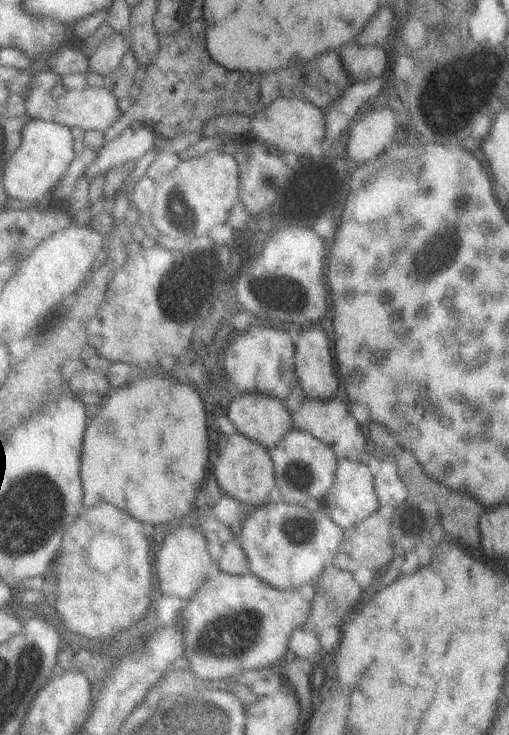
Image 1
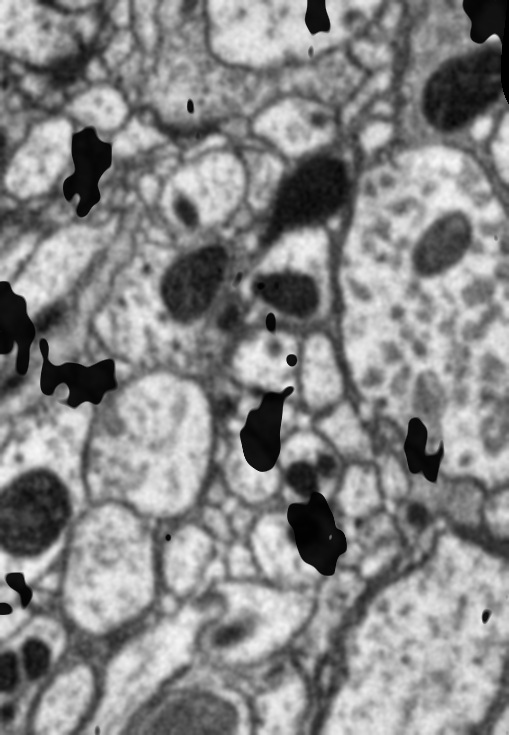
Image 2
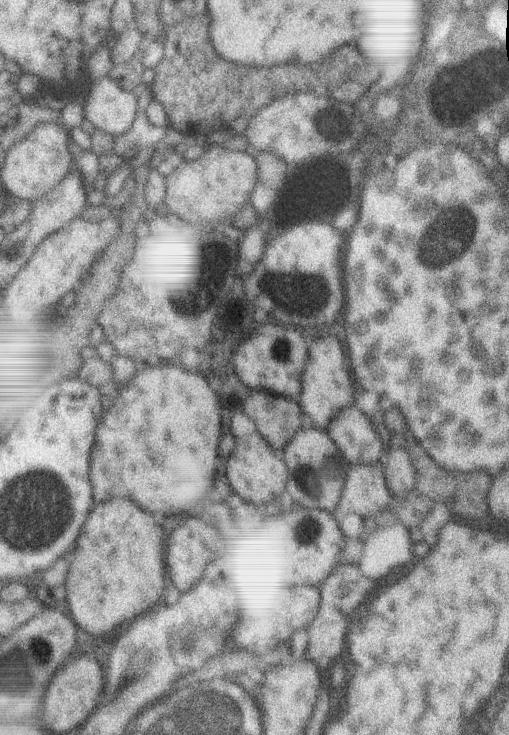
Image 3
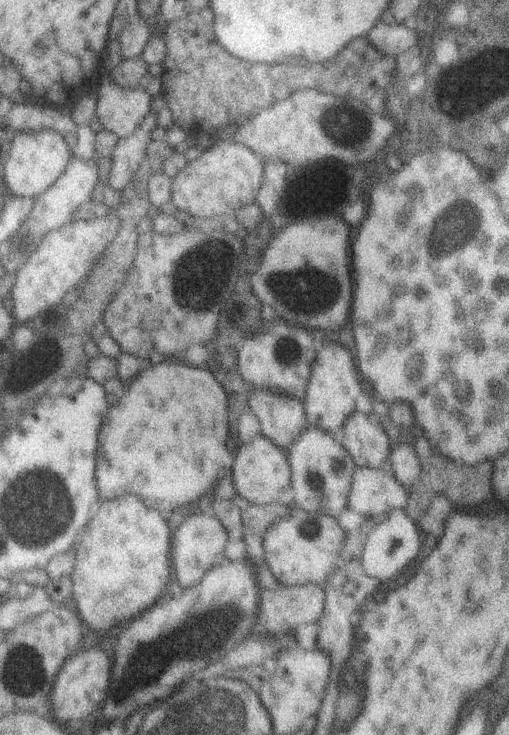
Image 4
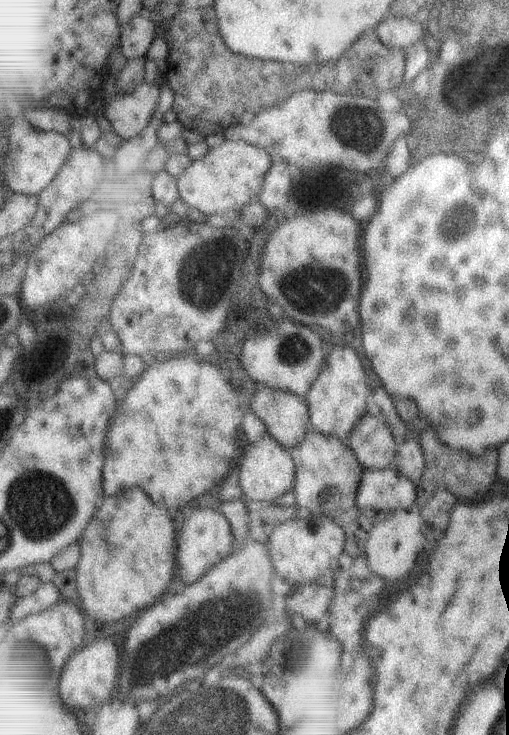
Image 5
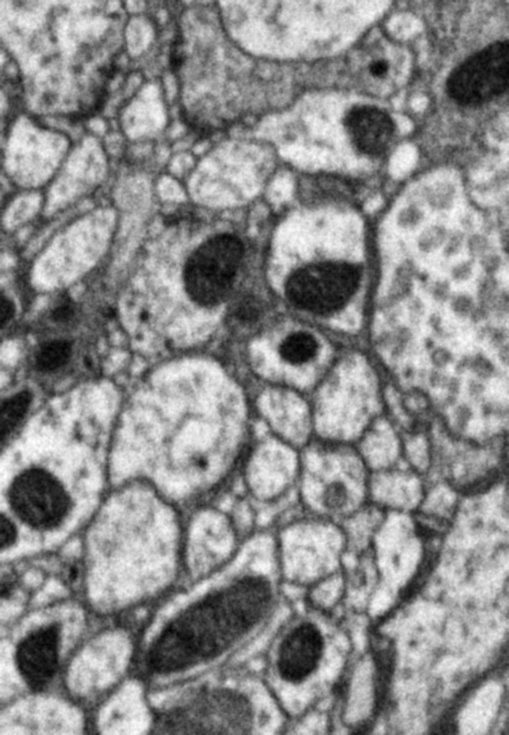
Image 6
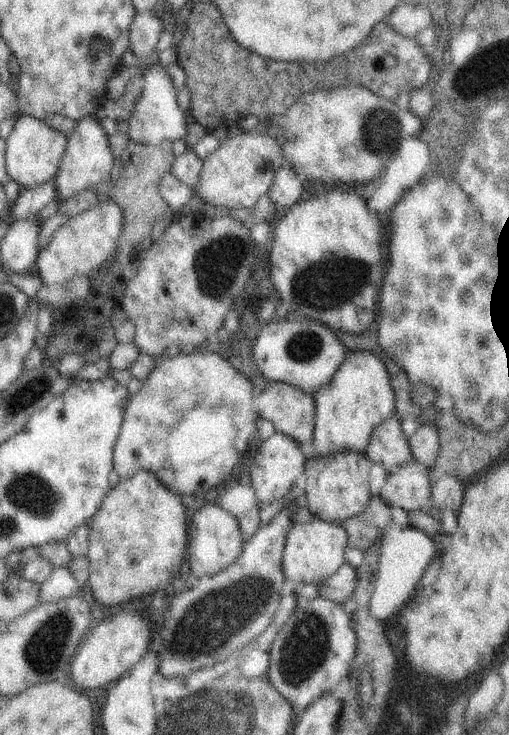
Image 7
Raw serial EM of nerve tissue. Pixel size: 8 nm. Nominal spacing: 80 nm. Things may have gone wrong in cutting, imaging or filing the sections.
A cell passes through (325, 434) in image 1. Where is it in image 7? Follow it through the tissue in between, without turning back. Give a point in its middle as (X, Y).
(388, 445)

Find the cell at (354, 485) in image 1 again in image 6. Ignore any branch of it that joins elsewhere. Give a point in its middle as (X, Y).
(394, 489)

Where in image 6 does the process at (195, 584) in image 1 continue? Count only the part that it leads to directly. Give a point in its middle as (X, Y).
(210, 540)

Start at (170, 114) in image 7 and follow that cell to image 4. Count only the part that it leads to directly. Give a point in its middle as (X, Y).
(121, 110)

